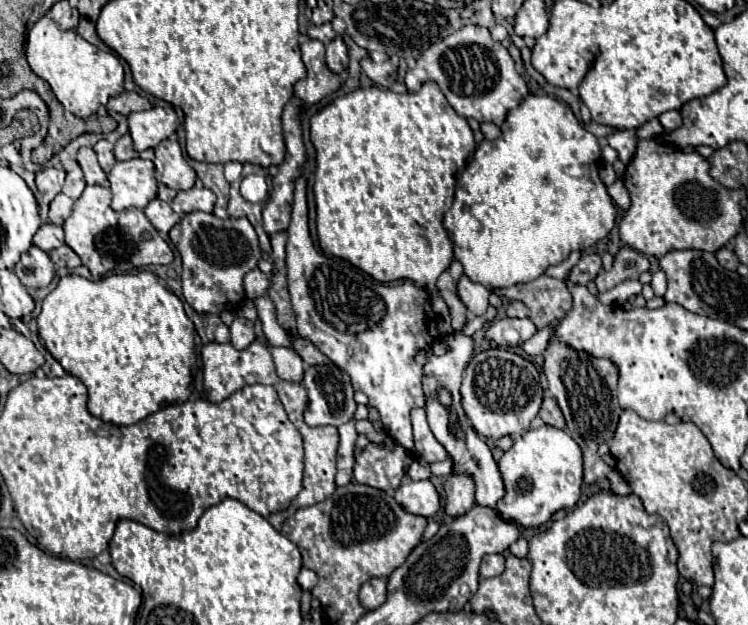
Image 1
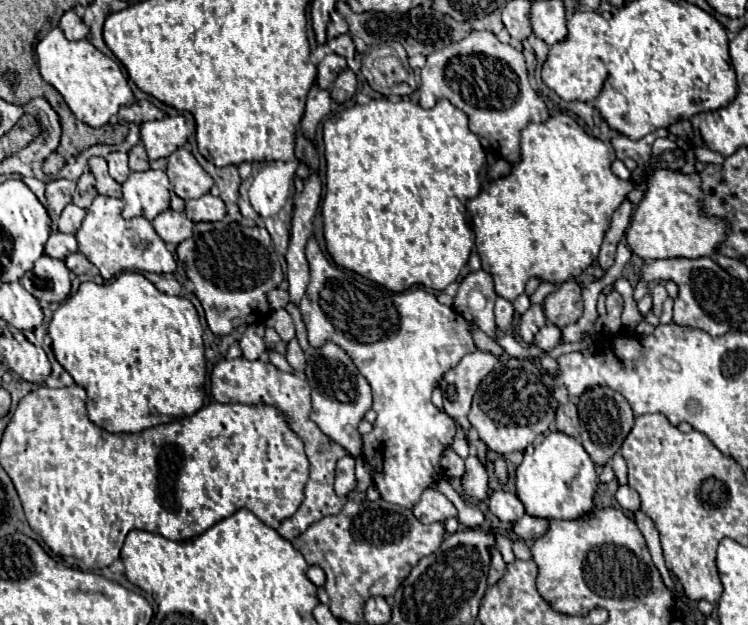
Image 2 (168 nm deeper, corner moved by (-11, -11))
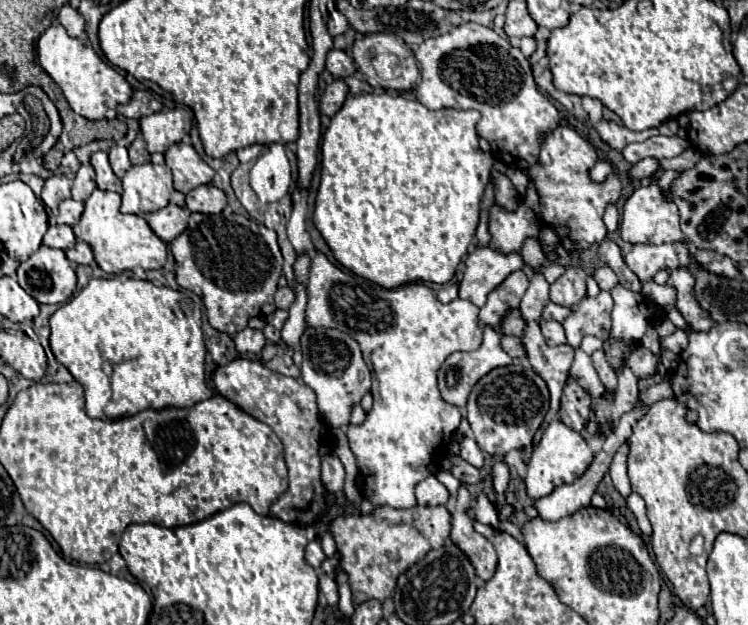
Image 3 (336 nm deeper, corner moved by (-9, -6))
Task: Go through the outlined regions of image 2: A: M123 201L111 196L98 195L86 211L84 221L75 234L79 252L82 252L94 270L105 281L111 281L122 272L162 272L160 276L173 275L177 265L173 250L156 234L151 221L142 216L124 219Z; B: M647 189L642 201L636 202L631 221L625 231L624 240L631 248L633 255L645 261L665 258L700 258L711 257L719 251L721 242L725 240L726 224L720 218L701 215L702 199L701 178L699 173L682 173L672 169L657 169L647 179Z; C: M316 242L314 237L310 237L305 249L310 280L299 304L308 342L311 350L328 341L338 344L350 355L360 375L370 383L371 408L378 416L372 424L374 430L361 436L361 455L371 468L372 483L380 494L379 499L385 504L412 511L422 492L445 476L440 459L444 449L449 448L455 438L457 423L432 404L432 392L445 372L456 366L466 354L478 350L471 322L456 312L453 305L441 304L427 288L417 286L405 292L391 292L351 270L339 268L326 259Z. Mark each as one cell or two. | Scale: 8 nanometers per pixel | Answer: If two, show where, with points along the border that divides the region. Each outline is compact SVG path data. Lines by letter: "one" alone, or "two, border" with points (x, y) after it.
A: one
B: one
C: one

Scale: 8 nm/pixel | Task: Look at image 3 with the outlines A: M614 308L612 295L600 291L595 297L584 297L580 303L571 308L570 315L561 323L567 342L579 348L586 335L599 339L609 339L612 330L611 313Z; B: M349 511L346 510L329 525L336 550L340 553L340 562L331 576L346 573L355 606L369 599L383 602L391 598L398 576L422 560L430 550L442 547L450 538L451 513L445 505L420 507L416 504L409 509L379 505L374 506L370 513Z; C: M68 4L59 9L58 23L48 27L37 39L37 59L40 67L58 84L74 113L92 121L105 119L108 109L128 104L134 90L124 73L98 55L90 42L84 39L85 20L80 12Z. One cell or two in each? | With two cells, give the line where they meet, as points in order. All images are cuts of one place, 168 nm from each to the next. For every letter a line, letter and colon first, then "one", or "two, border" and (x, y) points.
A: one
B: one
C: two, border (58, 23), (71, 36), (83, 38)

